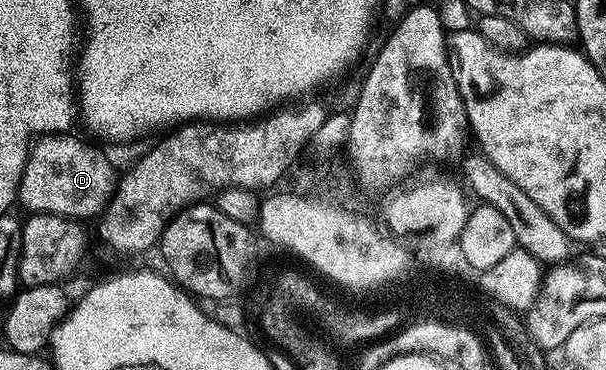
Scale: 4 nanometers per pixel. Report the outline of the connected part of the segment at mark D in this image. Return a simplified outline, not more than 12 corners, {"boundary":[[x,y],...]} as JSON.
{"boundary":[[46,134],[17,191],[26,213],[97,218],[119,172],[95,145]]}

